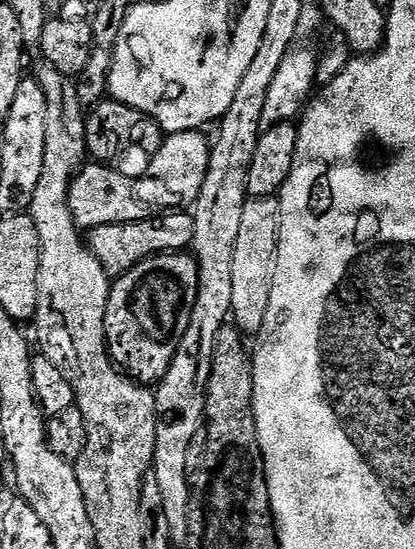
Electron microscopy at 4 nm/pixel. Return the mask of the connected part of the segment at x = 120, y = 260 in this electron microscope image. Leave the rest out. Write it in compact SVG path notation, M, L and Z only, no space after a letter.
M174 208L166 212L170 214L162 214L159 218L151 217L141 222L95 226L88 234L90 251L98 257L106 273L111 276L127 274L137 262L151 258L154 254L185 251L194 241L192 236L194 215L187 211L185 214L184 211L182 208Z

